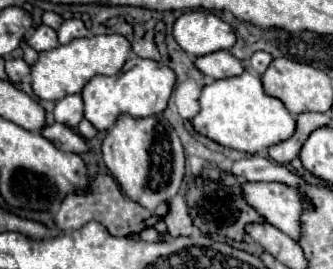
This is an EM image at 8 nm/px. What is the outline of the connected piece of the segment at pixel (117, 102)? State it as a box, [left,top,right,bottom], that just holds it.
[82,58,176,132]

